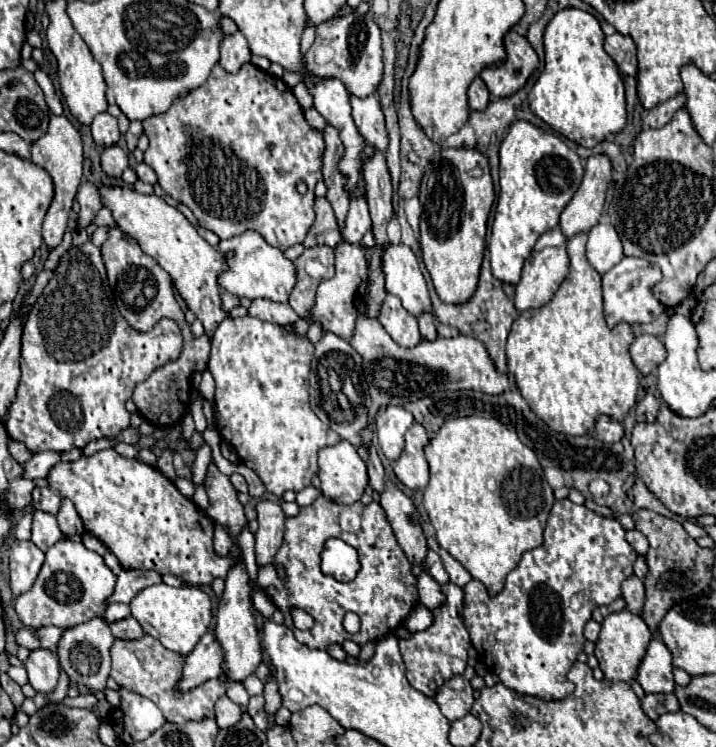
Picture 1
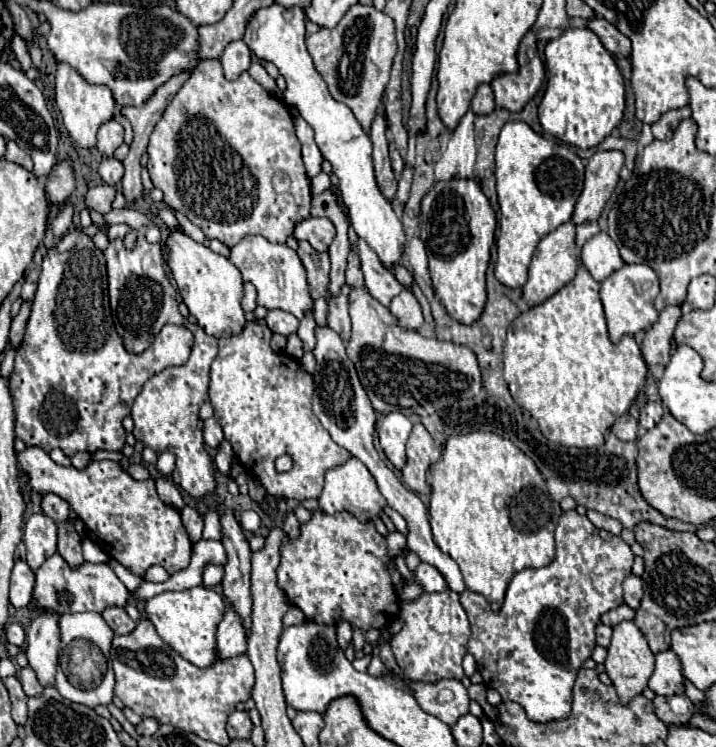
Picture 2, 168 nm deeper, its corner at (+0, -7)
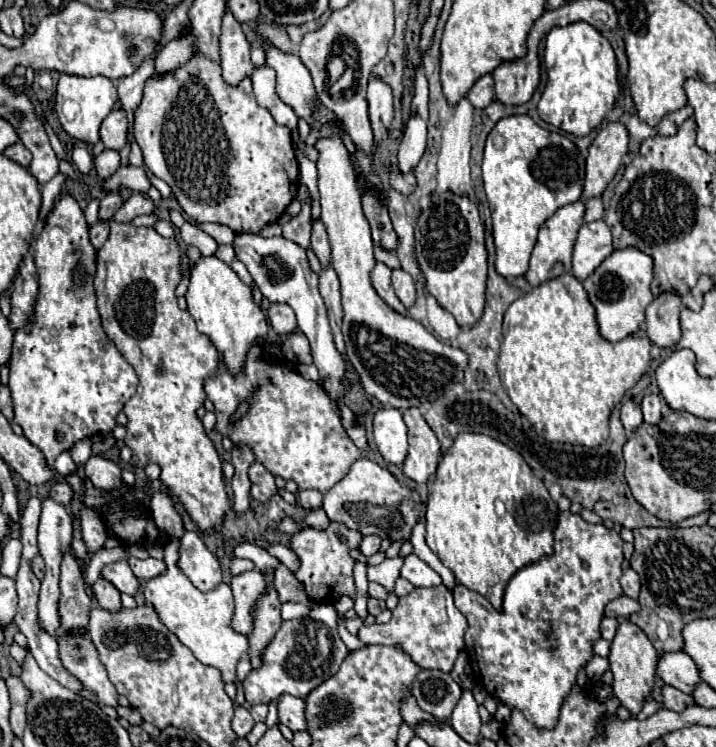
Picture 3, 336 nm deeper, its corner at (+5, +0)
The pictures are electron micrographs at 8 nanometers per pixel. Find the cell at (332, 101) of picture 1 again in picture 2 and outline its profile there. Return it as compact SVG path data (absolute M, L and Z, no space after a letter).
M271 4L269 8L257 10L245 32L245 44L259 60L273 62L281 76L287 80L285 104L295 106L299 114L309 122L315 132L315 144L319 146L325 160L333 164L333 174L339 178L339 188L343 202L349 208L349 218L359 234L381 258L381 262L393 270L393 266L401 260L405 232L399 216L395 214L391 200L385 198L377 186L373 174L371 160L371 140L363 132L361 124L355 120L353 112L343 104L331 98L325 80L317 74L313 60L305 48L305 14L301 8L283 8L279 4Z

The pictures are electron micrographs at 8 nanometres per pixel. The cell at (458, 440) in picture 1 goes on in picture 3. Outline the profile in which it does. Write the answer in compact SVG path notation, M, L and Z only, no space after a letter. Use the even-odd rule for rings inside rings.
M460 433L460 435L454 439L452 447L442 455L442 459L440 459L440 463L438 463L436 479L434 479L434 483L432 483L432 487L430 487L430 493L428 493L428 501L426 501L426 543L428 543L428 547L442 559L442 563L444 563L448 569L452 569L452 573L454 573L456 579L458 579L458 583L462 583L464 587L468 587L468 589L472 589L472 591L478 591L480 595L484 595L484 597L494 605L494 609L500 611L500 607L502 607L502 595L504 595L504 589L506 589L510 577L512 577L518 569L522 569L524 565L534 563L534 561L538 561L538 559L542 559L542 557L546 557L546 555L552 553L552 541L554 541L554 539L552 539L552 529L556 527L558 513L560 513L560 511L558 511L558 505L550 499L548 489L544 487L544 481L534 475L534 471L530 469L530 465L524 461L524 457L522 457L518 451L510 449L508 445L500 443L498 439L492 439L490 435L482 435L482 433ZM496 499L504 501L504 505L506 505L506 515L504 515L504 517L498 517L496 511L494 511L494 501L496 501Z

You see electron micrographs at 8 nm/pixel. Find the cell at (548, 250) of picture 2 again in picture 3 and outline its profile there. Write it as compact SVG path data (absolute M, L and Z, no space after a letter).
M576 201L570 205L560 207L542 227L538 233L538 241L534 245L532 257L530 257L530 271L526 273L526 281L532 287L538 287L542 281L560 277L562 273L572 269L572 247L574 247L574 239L578 235L578 229L582 227L582 215L584 215L584 203Z

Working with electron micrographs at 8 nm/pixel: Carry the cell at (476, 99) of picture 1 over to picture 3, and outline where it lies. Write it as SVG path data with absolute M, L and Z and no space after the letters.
M484 75L484 77L480 77L474 83L474 87L468 93L468 101L476 109L484 109L484 107L488 107L488 103L494 101L494 81L492 81L492 75Z

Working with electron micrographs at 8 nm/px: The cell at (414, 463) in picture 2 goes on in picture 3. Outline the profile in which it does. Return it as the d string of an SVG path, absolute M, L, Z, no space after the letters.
M416 407L404 411L404 423L408 425L410 449L402 471L408 479L416 483L426 483L430 475L436 473L436 465L442 455L440 443Z

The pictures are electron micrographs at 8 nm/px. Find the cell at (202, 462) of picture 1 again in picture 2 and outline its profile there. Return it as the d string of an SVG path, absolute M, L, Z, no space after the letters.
M207 418L205 420L205 428L203 428L203 438L205 438L205 444L215 448L223 442L223 430L219 426L219 422L215 418Z

